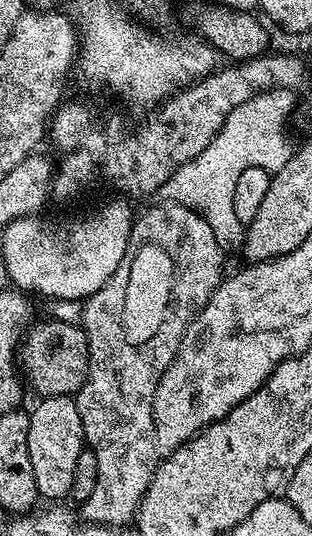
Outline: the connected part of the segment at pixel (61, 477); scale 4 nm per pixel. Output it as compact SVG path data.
M46 396L39 403L36 409L31 409L28 417L28 445L30 466L34 466L34 486L37 497L44 499L45 496L48 502L60 502L72 490L78 454L82 454L86 446L84 427L73 397Z

